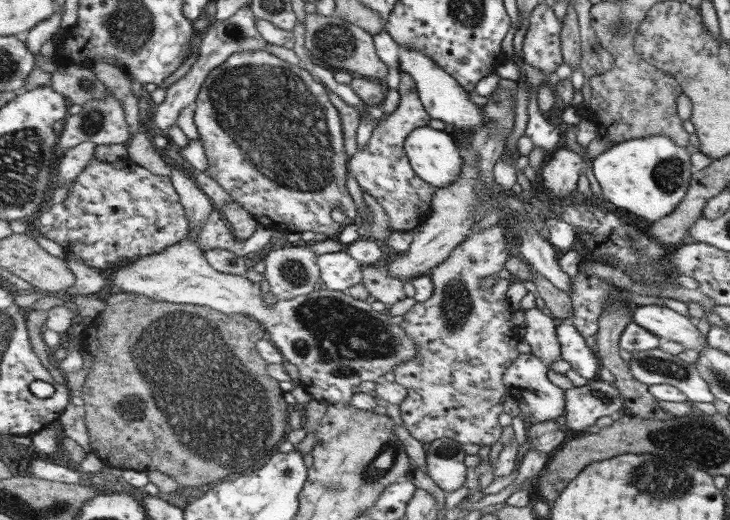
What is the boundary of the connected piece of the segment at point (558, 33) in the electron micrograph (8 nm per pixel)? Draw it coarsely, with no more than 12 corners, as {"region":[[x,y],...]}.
{"region":[[543,2],[530,15],[525,62],[545,81],[564,62],[564,22]]}

